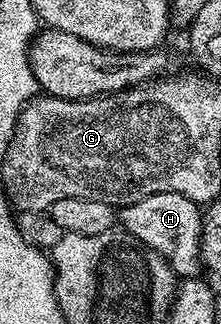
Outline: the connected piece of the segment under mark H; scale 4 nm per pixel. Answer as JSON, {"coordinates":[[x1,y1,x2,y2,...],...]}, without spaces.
{"coordinates":[[159,192,143,200,135,200,122,207,118,221,122,229,136,242,159,252,167,260,178,279,196,278,202,273,201,261,201,223,202,207,191,201,186,194,179,192]]}

